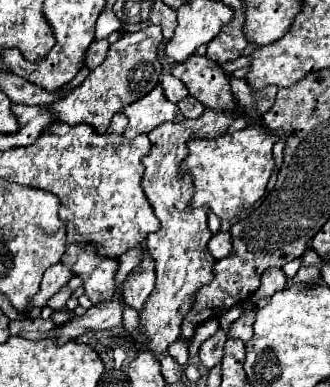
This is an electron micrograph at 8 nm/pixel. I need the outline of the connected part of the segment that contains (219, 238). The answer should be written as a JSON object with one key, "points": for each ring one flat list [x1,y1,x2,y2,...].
{"points":[[218,232,218,234,214,234,208,250,210,250,210,254,214,254,216,260,226,258,228,254,232,254,232,236,230,236,230,232]]}

